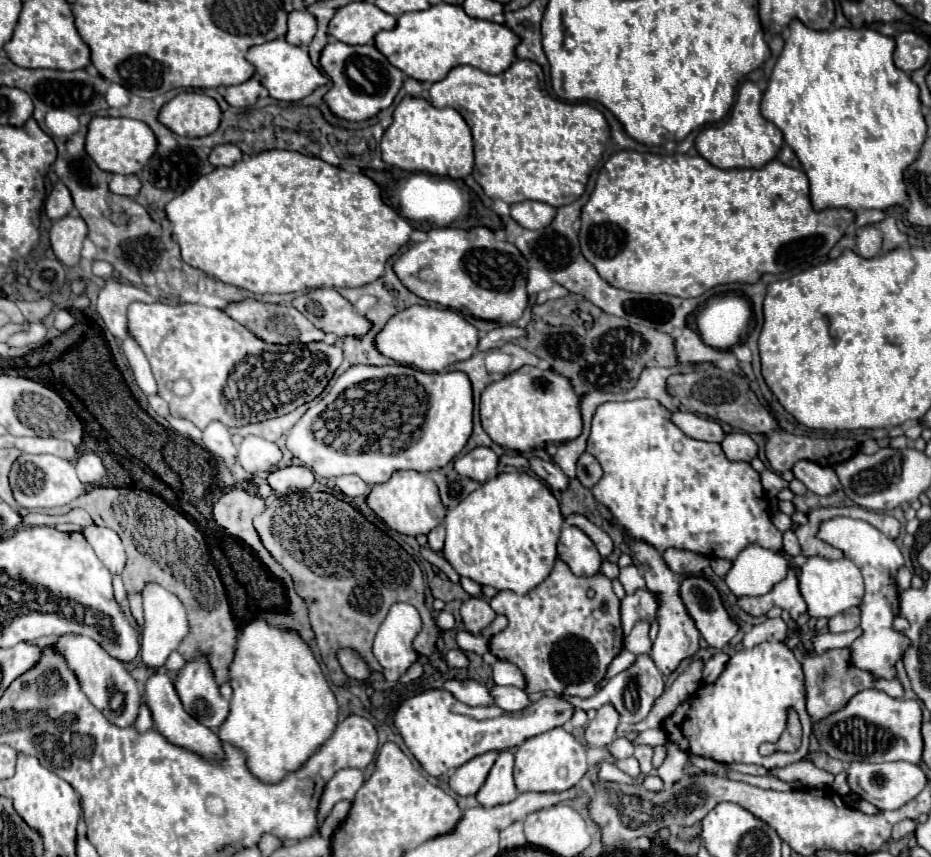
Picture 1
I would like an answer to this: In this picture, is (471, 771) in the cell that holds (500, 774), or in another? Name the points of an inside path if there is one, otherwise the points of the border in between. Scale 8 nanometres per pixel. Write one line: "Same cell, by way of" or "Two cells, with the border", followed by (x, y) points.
Two cells, with the border (475, 797), (480, 788), (484, 786), (484, 782), (486, 782), (492, 766), (496, 763), (499, 753)

